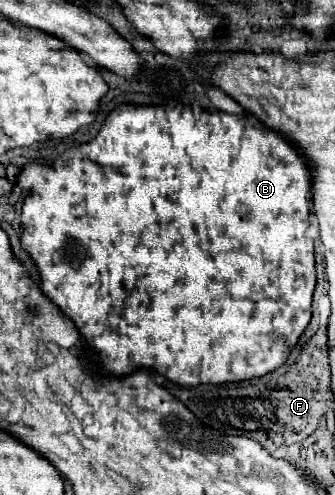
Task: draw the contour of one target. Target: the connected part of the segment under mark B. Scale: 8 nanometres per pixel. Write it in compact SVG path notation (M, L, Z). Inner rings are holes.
M120 106L106 118L96 140L84 146L70 148L50 166L28 164L18 176L18 184L28 190L20 216L20 244L38 268L38 286L42 294L50 298L76 324L80 336L88 342L96 355L97 371L101 374L122 378L134 374L140 368L148 368L162 376L168 374L168 380L180 386L228 384L260 378L274 372L286 362L290 354L288 338L292 336L294 348L298 344L298 338L310 324L316 272L314 244L310 238L304 236L310 226L308 218L312 192L308 166L304 164L304 158L296 150L292 150L292 144L280 140L280 136L276 136L274 132L262 134L262 126L258 122L244 120L226 112L202 112L196 122L192 110L182 106ZM88 148L104 148L104 164L90 158Z

